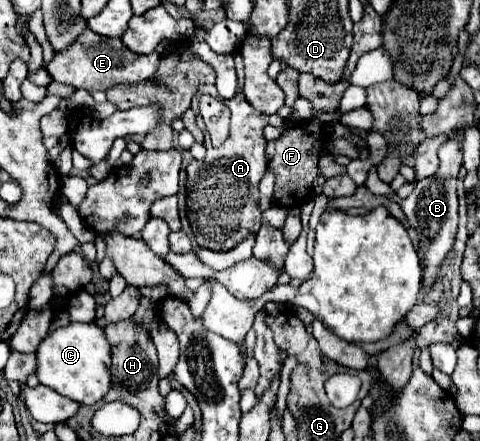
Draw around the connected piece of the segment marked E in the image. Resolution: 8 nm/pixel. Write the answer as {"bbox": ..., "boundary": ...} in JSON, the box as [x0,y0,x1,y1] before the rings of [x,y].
{"bbox":[46,30,160,92],"boundary":[[[86,30],[86,34],[82,34],[82,38],[74,42],[74,46],[70,46],[70,50],[64,50],[62,54],[54,54],[54,60],[48,64],[46,70],[56,82],[64,82],[64,84],[72,84],[74,88],[96,92],[96,90],[108,90],[110,86],[116,84],[136,84],[150,80],[158,70],[158,62],[160,62],[158,52],[134,54],[124,46],[120,38],[102,38],[92,30]]]}

